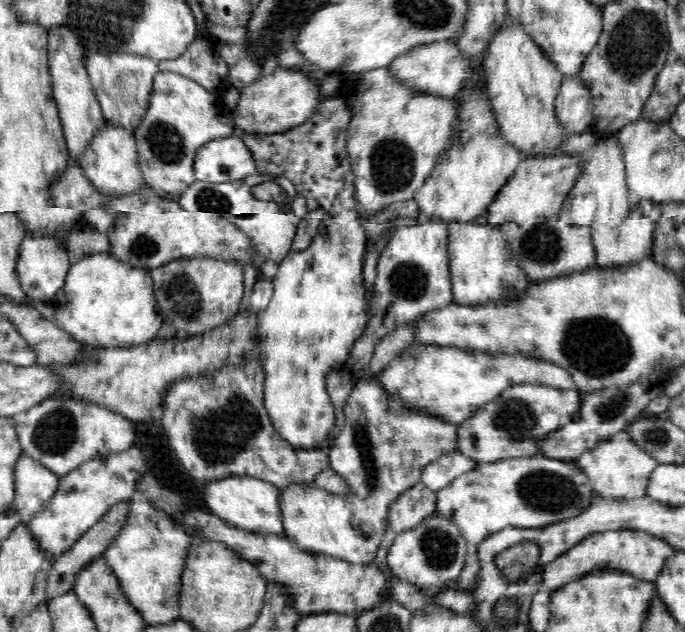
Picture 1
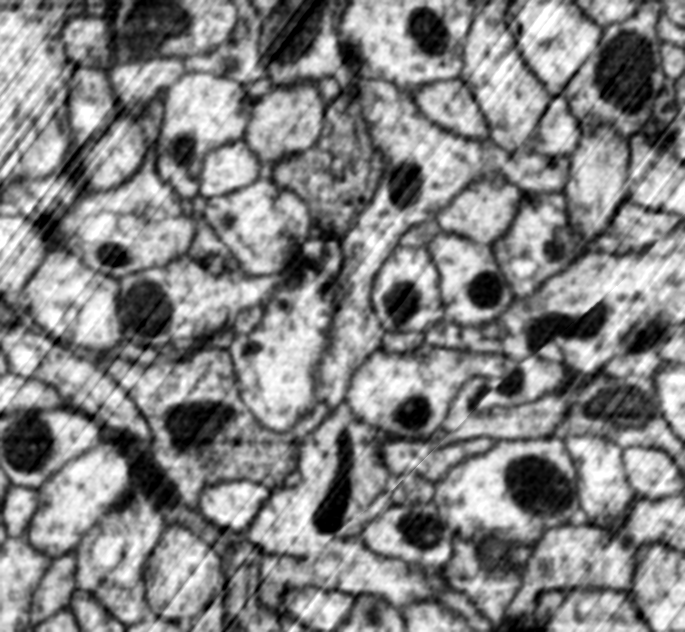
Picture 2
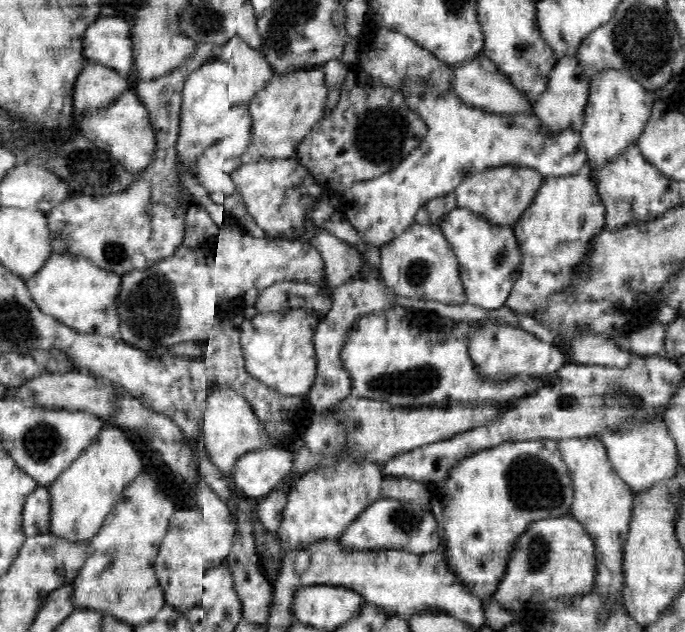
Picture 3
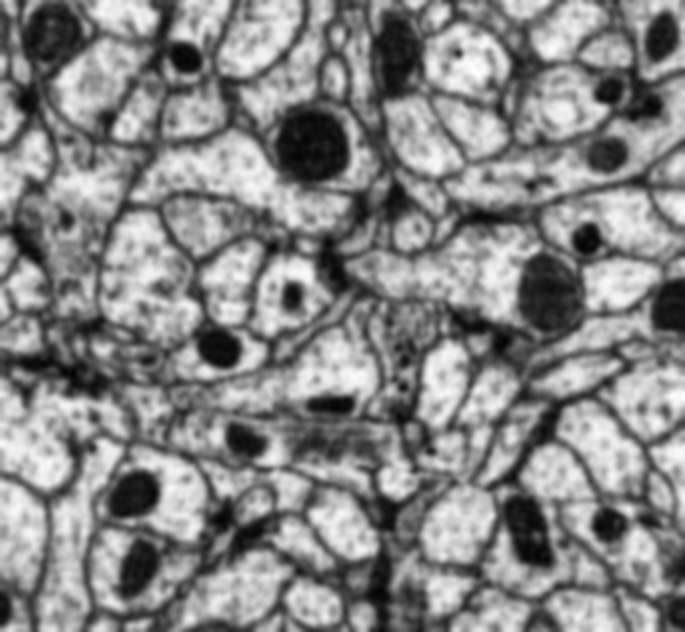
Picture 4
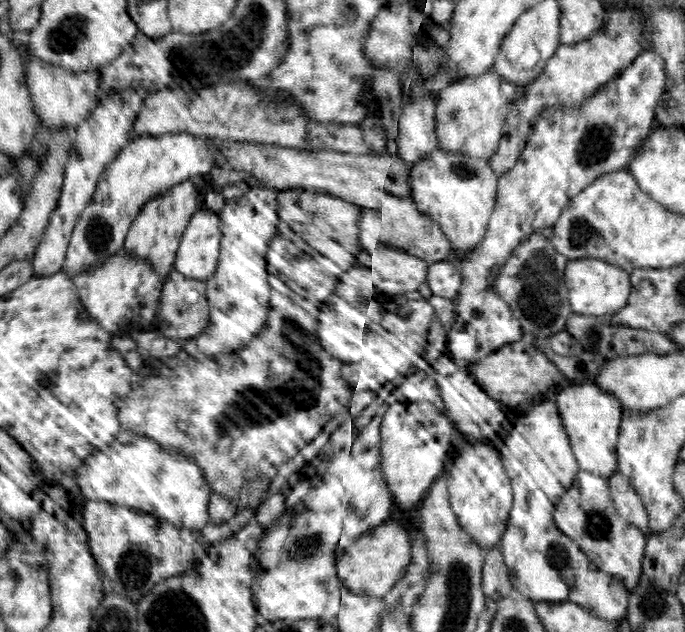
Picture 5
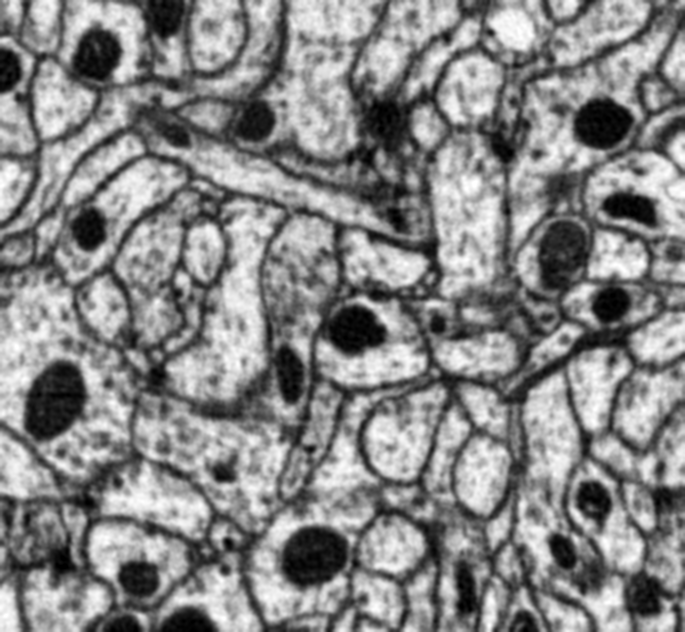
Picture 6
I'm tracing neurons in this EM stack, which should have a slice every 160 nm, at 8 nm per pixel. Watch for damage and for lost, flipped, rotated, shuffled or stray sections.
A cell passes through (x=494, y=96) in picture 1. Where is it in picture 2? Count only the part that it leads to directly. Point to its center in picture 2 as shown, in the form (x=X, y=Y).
(x=513, y=100)

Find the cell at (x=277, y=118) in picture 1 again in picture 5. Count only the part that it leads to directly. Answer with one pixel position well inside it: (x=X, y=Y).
(x=463, y=196)

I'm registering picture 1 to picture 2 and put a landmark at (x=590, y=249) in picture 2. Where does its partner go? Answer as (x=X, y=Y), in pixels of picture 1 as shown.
(x=622, y=235)

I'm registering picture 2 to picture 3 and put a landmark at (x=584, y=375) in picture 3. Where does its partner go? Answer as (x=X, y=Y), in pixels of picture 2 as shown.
(x=595, y=379)

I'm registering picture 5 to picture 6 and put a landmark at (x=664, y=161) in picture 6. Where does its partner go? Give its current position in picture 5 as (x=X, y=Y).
(x=643, y=182)

